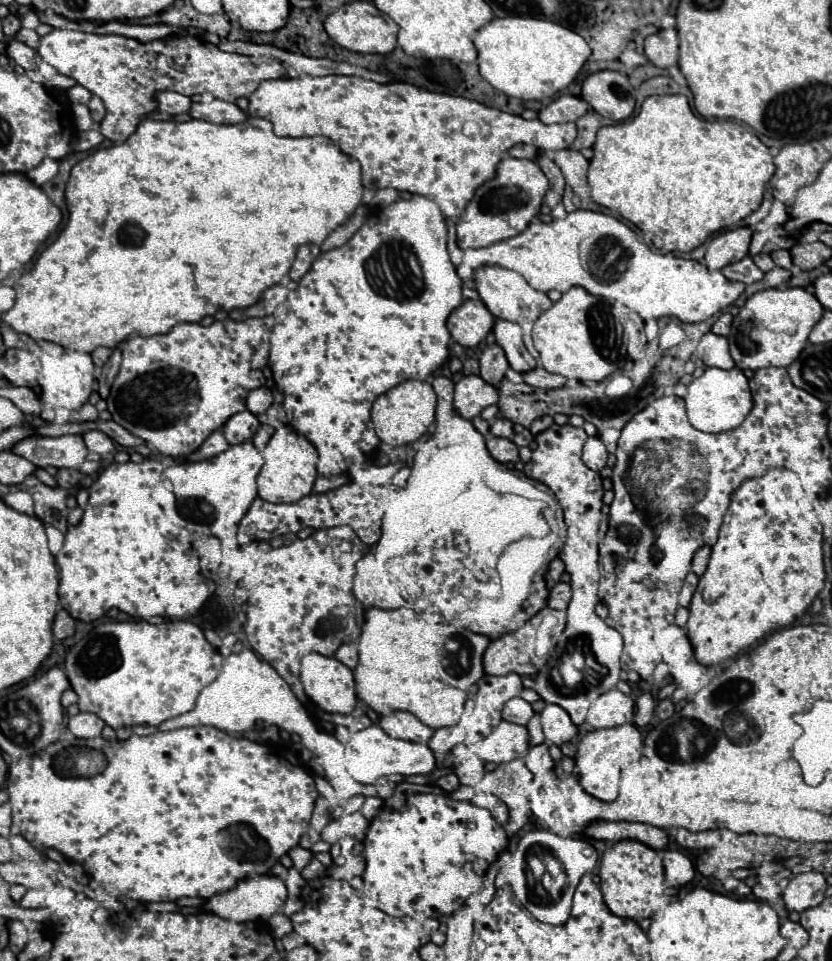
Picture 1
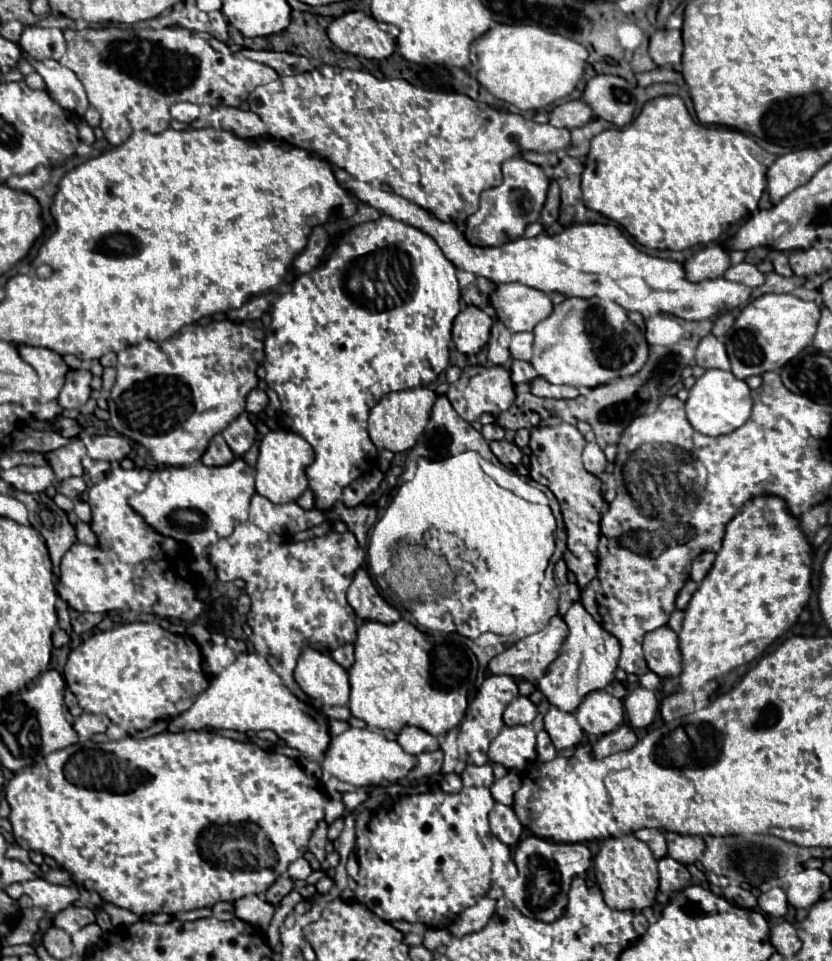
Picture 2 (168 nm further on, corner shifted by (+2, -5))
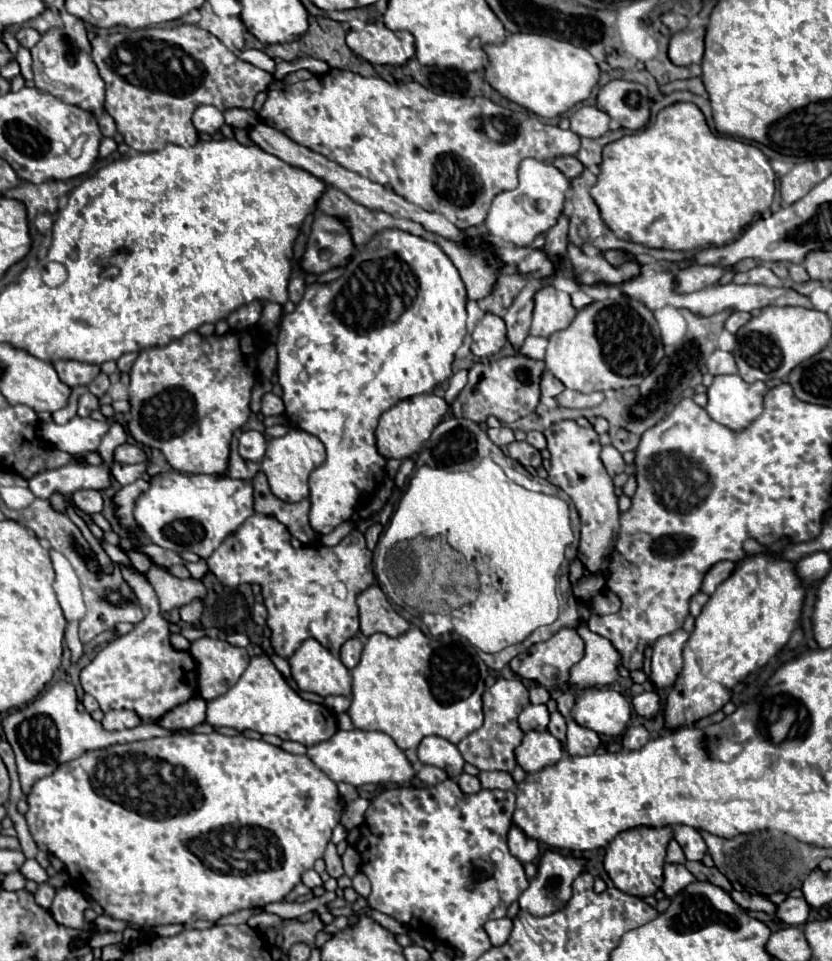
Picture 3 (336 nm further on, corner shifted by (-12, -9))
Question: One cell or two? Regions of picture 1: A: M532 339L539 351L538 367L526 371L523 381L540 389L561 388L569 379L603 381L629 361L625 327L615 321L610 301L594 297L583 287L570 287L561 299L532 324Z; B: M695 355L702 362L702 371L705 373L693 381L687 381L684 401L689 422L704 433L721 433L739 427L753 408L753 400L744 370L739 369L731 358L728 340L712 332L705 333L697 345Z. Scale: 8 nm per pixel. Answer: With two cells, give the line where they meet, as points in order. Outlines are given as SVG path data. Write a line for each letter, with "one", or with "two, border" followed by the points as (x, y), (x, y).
A: two, border (539, 365), (550, 372), (561, 374), (564, 377)
B: two, border (735, 366), (727, 369), (714, 366), (703, 367)

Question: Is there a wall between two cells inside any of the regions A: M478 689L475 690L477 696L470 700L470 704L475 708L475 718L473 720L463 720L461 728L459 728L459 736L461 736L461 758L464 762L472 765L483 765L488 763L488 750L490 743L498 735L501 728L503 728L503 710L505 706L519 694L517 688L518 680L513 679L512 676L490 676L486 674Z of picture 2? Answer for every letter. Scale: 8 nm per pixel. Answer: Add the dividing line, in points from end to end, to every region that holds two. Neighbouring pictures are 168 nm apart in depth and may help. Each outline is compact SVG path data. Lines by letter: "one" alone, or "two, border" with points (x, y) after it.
A: one

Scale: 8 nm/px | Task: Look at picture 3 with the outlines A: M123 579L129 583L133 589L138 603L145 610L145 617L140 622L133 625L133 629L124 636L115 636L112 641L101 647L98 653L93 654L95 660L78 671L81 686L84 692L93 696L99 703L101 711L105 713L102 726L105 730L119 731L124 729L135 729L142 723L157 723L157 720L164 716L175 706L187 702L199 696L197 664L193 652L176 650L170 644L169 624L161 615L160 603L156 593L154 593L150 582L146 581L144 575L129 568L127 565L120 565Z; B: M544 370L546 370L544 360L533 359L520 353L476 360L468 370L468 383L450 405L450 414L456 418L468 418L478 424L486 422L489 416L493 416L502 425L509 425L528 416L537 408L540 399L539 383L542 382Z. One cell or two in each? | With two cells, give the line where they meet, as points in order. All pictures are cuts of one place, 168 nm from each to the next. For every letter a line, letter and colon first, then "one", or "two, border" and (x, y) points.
A: two, border (105, 713), (112, 709), (132, 709), (142, 722)
B: one

